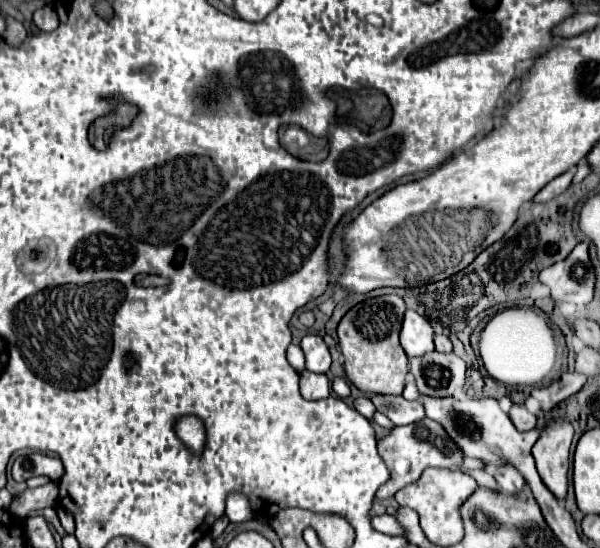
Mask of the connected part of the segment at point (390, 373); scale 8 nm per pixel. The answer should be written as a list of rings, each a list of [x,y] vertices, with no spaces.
[[[397,294],[369,298],[353,306],[343,320],[339,322],[337,336],[339,346],[345,356],[343,368],[349,378],[361,392],[371,394],[401,394],[405,386],[405,376],[409,372],[407,356],[399,346],[399,332],[403,324],[405,302]]]

